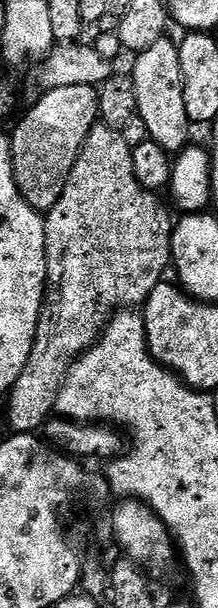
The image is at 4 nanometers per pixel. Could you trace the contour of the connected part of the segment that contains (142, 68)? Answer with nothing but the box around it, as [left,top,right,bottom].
[129,38,193,154]

